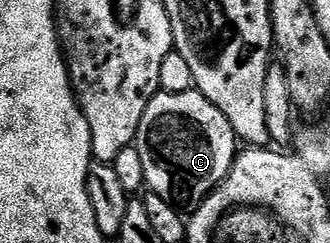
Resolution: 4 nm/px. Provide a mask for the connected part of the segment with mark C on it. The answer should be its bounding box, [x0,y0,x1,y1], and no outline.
[133,90,237,206]

